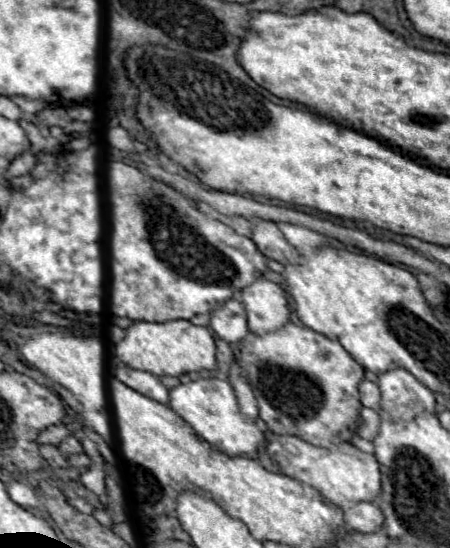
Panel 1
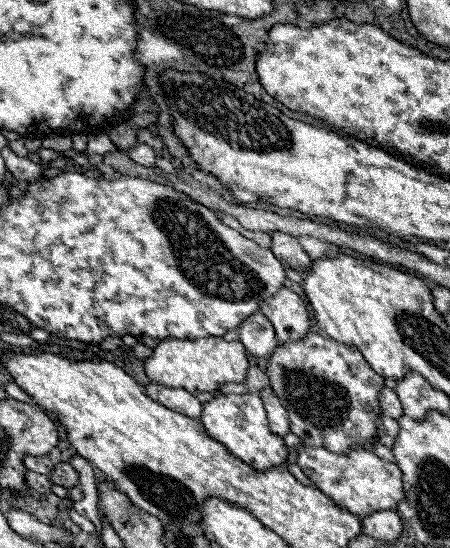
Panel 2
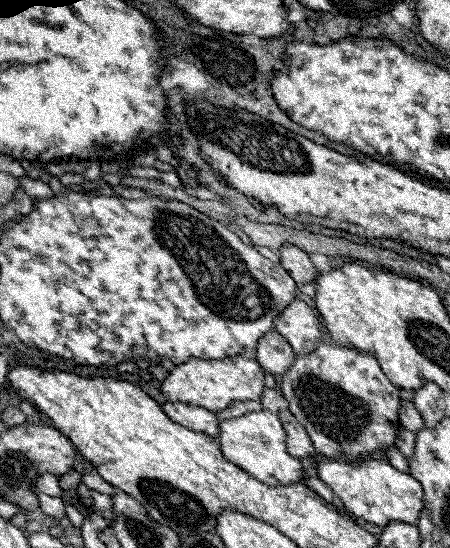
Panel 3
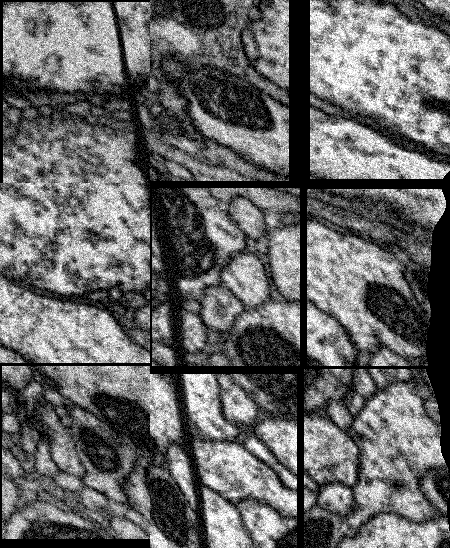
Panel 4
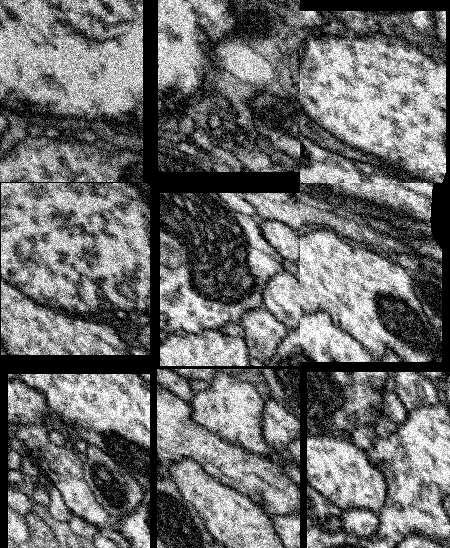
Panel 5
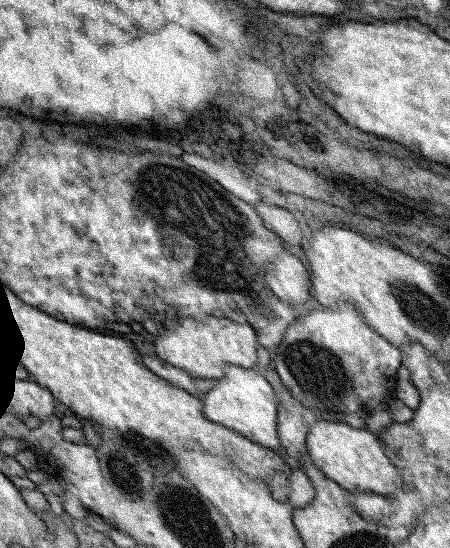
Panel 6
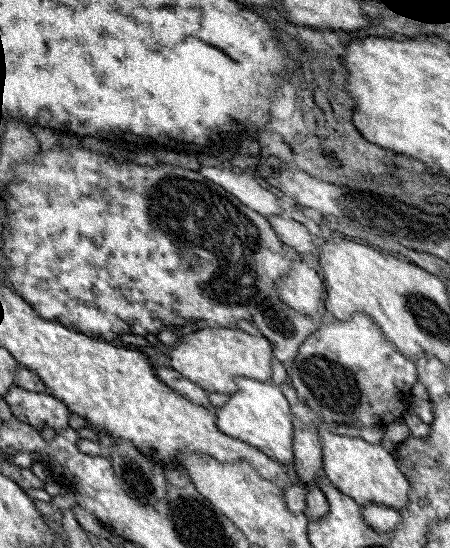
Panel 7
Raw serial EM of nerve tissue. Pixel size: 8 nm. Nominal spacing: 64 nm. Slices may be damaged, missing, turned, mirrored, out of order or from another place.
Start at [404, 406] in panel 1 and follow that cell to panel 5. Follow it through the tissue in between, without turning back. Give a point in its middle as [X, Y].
[414, 390]

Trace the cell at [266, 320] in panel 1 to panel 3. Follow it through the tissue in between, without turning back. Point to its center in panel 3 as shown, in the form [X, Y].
[297, 323]

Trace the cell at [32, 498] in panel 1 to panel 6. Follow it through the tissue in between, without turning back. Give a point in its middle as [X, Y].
[34, 498]

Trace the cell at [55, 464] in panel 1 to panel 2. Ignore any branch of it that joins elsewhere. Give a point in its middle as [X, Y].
[37, 482]

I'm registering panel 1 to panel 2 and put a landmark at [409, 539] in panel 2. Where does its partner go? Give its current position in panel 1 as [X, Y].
[383, 530]

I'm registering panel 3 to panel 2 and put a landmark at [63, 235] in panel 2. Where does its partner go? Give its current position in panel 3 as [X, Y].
[78, 259]

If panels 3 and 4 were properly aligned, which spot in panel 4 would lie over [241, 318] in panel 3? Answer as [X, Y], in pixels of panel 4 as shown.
[189, 272]

